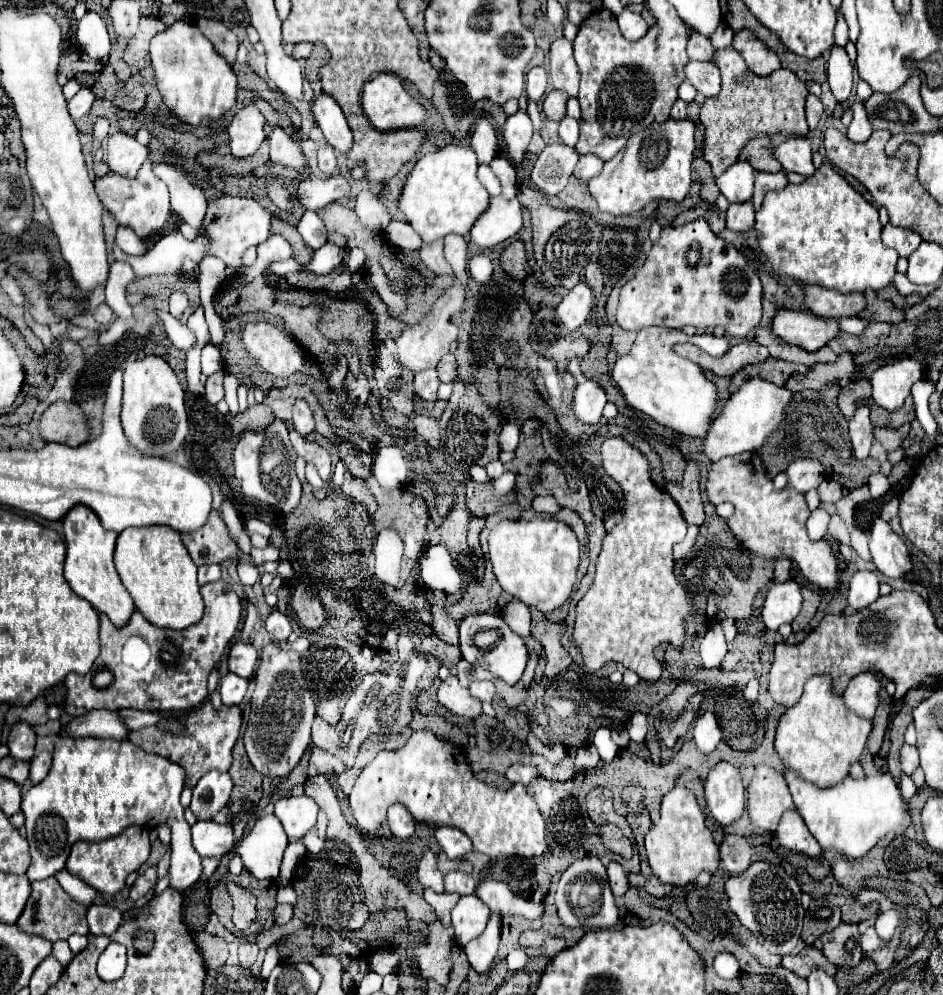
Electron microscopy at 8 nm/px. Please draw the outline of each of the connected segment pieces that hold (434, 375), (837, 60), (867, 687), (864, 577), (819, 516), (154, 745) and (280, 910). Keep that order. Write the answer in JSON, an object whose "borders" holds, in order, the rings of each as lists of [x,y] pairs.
{"borders":[[[[424,370],[420,374],[414,376],[414,390],[416,396],[424,398],[424,400],[436,400],[436,390],[440,386],[440,378],[436,370]]],[[[834,46],[830,50],[826,74],[828,74],[828,84],[830,84],[836,100],[848,102],[848,96],[850,96],[852,84],[854,84],[854,76],[852,76],[852,62],[842,46]]],[[[864,672],[852,678],[852,682],[842,694],[842,700],[852,714],[872,720],[874,710],[878,706],[878,690],[880,690],[880,684],[878,684],[876,672]]],[[[856,572],[850,580],[848,606],[852,610],[862,610],[878,598],[878,578],[874,572]]],[[[816,508],[808,518],[808,536],[810,540],[822,540],[826,536],[826,528],[830,522],[830,514],[824,508]]],[[[204,700],[202,706],[174,718],[180,724],[178,732],[170,732],[162,726],[144,726],[142,730],[132,730],[128,734],[128,740],[140,746],[146,752],[154,752],[166,758],[176,758],[178,764],[186,770],[186,788],[194,788],[196,782],[208,772],[208,770],[220,770],[228,772],[232,764],[232,748],[238,740],[240,726],[242,726],[242,710],[240,706],[222,706],[214,708],[210,700]]],[[[279,904],[275,908],[274,922],[277,925],[287,923],[293,917],[293,909],[290,905]]]]}

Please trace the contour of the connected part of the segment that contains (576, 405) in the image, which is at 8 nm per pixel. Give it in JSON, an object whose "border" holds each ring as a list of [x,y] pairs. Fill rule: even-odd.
{"border":[[[588,380],[584,384],[580,384],[576,390],[574,390],[574,398],[572,398],[572,404],[570,404],[570,410],[572,410],[572,416],[578,420],[578,422],[584,422],[584,424],[596,424],[600,418],[602,418],[602,408],[606,404],[606,394],[604,390]]]}

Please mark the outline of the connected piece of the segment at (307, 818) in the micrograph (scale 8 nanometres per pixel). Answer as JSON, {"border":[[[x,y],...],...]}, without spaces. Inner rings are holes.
{"border":[[[306,794],[282,798],[276,802],[276,818],[282,822],[290,842],[302,840],[306,832],[310,832],[312,826],[316,826],[316,814],[318,804]]]}

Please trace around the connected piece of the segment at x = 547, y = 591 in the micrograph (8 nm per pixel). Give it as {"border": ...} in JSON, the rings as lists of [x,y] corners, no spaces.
{"border":[[[502,520],[488,538],[496,580],[516,600],[542,614],[558,610],[572,594],[580,562],[580,542],[570,526],[558,520]]]}

